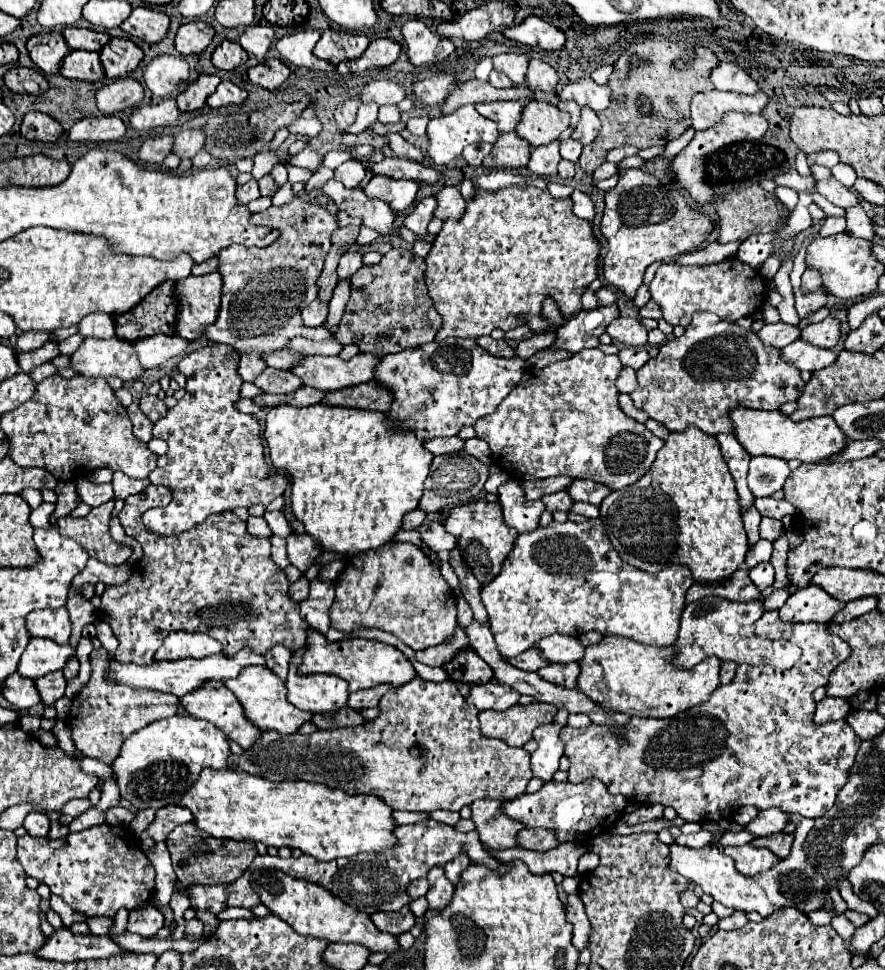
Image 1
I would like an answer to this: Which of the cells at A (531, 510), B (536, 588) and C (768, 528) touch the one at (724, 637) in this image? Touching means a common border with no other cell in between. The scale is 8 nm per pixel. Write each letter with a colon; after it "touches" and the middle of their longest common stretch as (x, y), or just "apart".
A: apart
B: touches (679, 625)
C: apart

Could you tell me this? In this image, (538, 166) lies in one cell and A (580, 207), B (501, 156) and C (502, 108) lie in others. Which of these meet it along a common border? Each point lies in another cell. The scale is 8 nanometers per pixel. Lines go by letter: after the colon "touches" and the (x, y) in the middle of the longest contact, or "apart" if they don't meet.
A: apart
B: touches (529, 156)
C: apart

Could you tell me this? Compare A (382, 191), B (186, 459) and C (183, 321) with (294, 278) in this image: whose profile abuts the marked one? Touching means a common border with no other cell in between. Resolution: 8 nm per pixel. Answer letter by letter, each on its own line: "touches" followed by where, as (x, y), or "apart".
A: apart
B: touches (237, 352)
C: touches (219, 303)

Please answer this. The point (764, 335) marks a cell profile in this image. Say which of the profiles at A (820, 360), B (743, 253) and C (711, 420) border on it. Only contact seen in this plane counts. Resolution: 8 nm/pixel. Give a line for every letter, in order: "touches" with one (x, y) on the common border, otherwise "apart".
A: touches (789, 343)
B: apart
C: touches (762, 342)

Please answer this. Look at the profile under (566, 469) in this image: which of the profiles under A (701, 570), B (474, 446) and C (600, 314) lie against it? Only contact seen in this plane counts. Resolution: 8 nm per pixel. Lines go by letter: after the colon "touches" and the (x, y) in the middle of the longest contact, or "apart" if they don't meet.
A: touches (645, 473)
B: touches (488, 447)
C: touches (584, 349)

